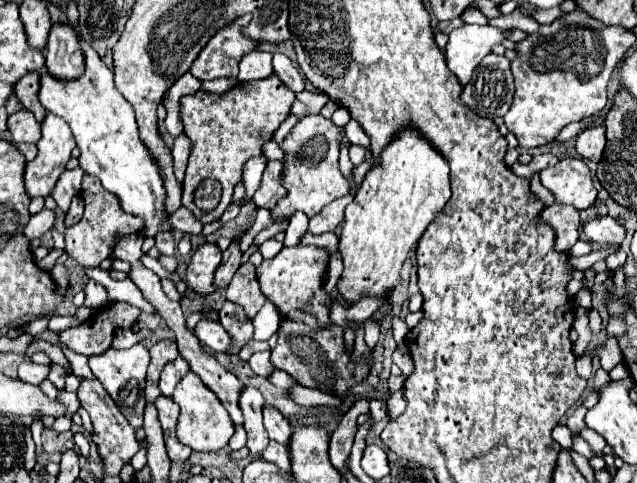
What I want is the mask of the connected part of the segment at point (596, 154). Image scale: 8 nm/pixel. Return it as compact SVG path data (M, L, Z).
M588 127L576 137L576 153L594 163L598 163L602 159L604 145L606 145L604 127Z

